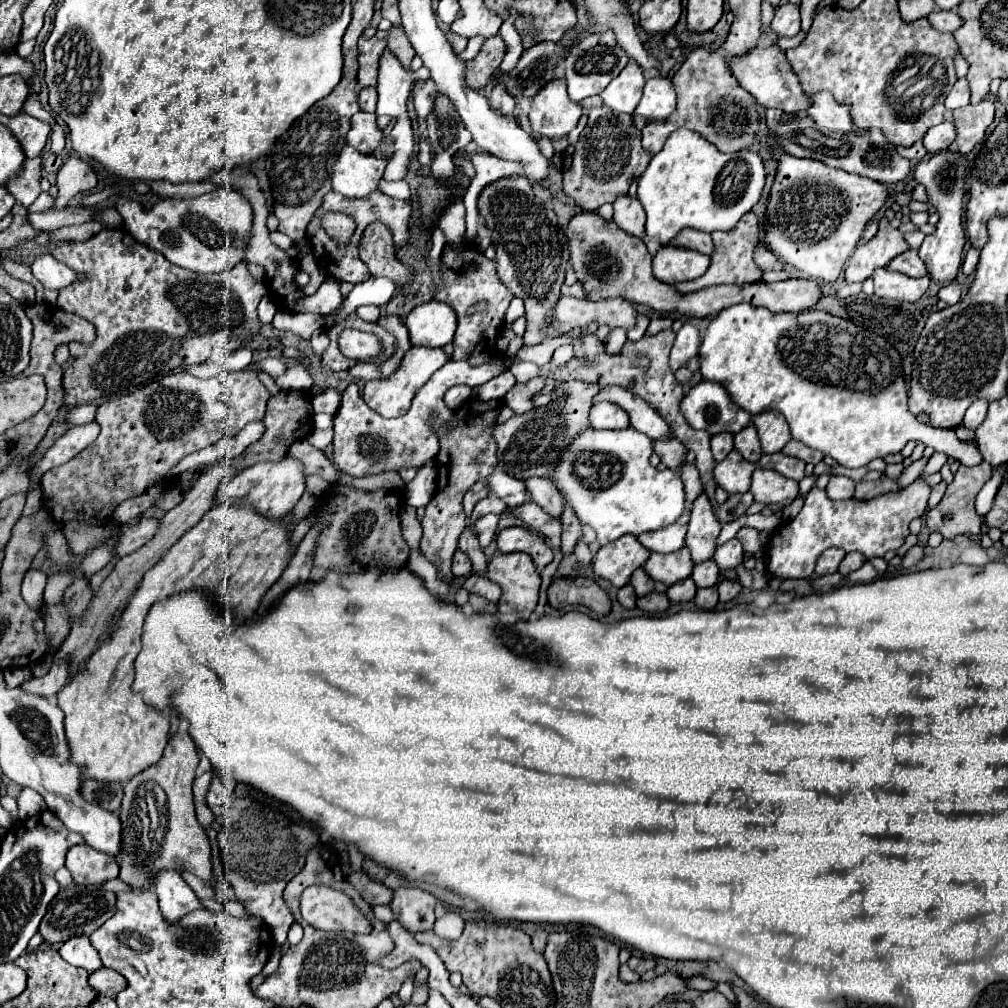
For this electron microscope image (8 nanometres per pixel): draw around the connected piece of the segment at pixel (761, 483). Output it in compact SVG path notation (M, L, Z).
M756 468L752 474L752 488L756 502L762 504L780 504L788 506L798 496L798 482L784 478L776 470Z

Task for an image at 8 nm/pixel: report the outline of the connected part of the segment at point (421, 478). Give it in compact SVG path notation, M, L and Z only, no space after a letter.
M428 460L422 468L418 468L416 478L406 486L406 502L414 508L420 508L432 500L436 492L436 462Z

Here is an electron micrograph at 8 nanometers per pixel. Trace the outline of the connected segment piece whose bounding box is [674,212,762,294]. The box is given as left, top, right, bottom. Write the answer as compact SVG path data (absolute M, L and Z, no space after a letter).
M754 212L744 214L744 218L740 218L740 222L732 228L732 230L724 230L724 232L716 232L712 234L712 242L714 242L714 252L710 256L710 268L706 270L704 276L692 280L692 282L682 282L682 284L674 284L674 288L680 294L692 294L696 290L714 286L714 284L752 284L752 282L760 282L762 278L762 270L754 264L752 260L752 252L756 248L760 240L760 230L758 230L758 218Z

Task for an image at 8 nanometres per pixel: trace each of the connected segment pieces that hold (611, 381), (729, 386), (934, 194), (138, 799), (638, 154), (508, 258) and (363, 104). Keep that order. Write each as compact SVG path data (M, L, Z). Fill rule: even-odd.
M668 328L662 330L654 336L644 336L638 342L626 342L624 348L618 354L606 354L604 342L596 338L596 334L582 334L580 338L576 338L572 342L574 348L574 358L584 358L586 364L578 370L568 370L566 364L544 364L540 368L540 376L550 378L550 380L582 380L582 382L590 382L590 384L598 384L600 388L604 386L622 386L622 388L630 388L636 396L640 396L642 400L646 400L666 422L668 426L674 430L676 438L686 446L686 450L696 452L696 466L700 470L702 482L706 484L712 478L712 468L714 468L714 458L710 452L710 434L706 430L696 430L692 426L688 426L688 422L684 420L684 416L680 414L680 398L684 396L684 388L676 382L672 370L668 368L668 356L670 356L670 348L674 344L676 334ZM638 354L648 354L652 358L652 368L648 372L642 372L640 368L634 366L634 358Z
M746 304L724 308L710 322L702 338L700 372L704 380L720 382L728 390L730 398L752 416L764 410L782 412L790 424L794 440L832 456L846 468L860 468L876 458L896 454L910 440L922 440L924 446L932 446L964 466L976 466L982 462L980 450L974 444L958 442L954 430L932 428L910 414L908 390L902 378L902 360L892 344L864 328L858 328L850 320L842 320L820 310L774 314L766 308Z
M944 150L940 154L928 154L920 164L916 164L912 176L918 184L922 184L928 192L928 204L936 206L940 216L936 232L926 236L920 246L920 258L928 268L930 280L944 284L952 282L958 276L962 264L962 248L964 248L964 230L962 230L962 198L966 194L966 178L970 174L970 162L958 154L956 150Z
M178 732L170 738L164 756L160 762L148 766L134 778L130 778L124 784L124 800L120 810L122 820L122 854L116 858L120 864L120 878L134 886L136 890L152 890L152 874L156 874L162 868L186 868L190 866L190 872L202 878L212 888L216 886L212 880L212 860L210 860L210 844L206 838L204 828L196 820L194 812L194 794L192 794L192 782L198 768L198 750L196 744L192 744L192 738L188 732Z
M600 96L584 98L580 104L590 110L590 116L574 146L572 162L564 168L564 194L570 196L582 210L598 210L602 204L612 204L618 196L628 192L632 180L642 176L646 170L652 154L644 152L632 116L610 110L604 106Z
M502 178L484 188L480 194L480 216L486 228L492 230L492 240L496 246L496 272L506 288L520 296L526 306L526 334L524 344L540 344L544 340L542 328L550 326L552 310L560 296L560 286L564 284L564 272L570 258L568 238L564 226L560 228L558 216L552 202L546 204L534 194L534 188L526 178Z
M362 88L360 90L360 110L374 112L376 110L376 100L378 100L376 88Z

